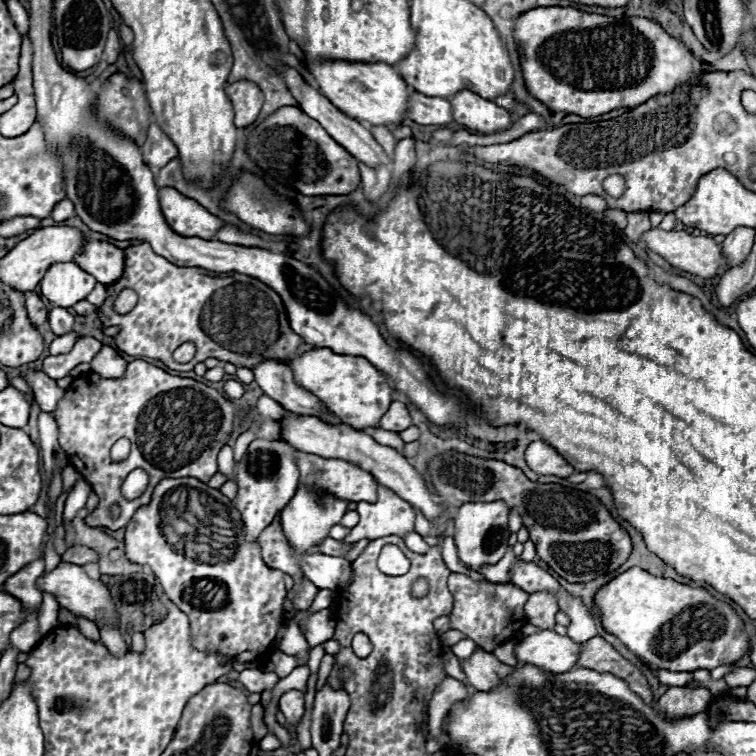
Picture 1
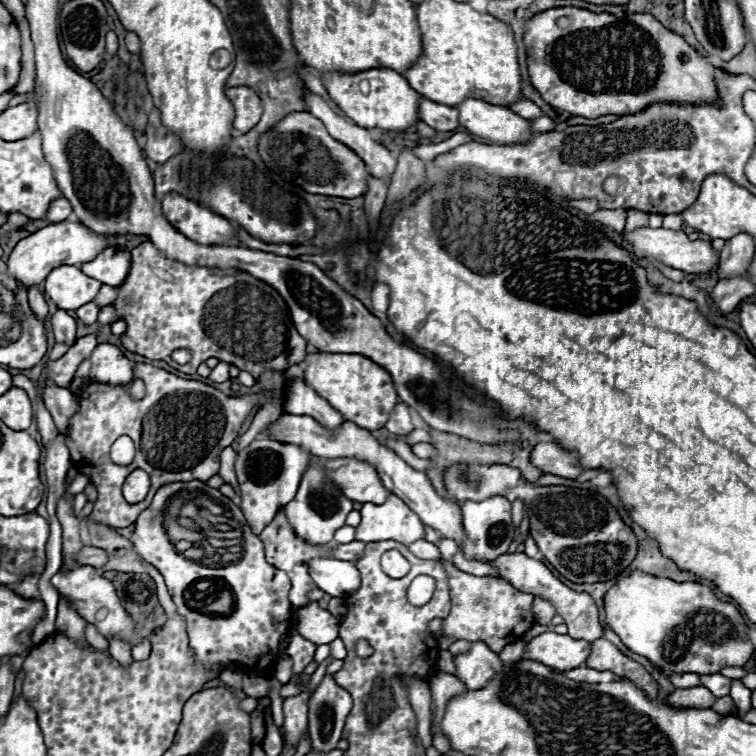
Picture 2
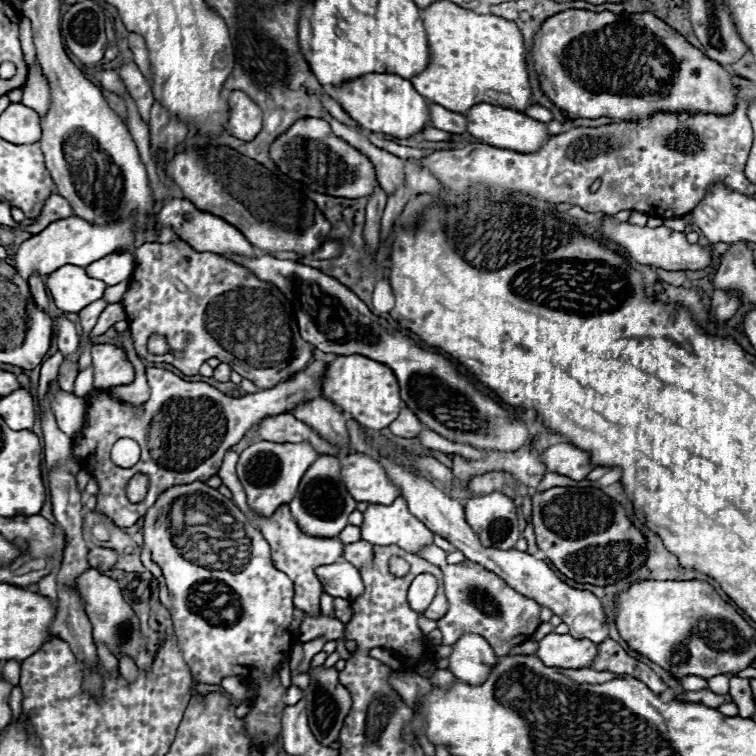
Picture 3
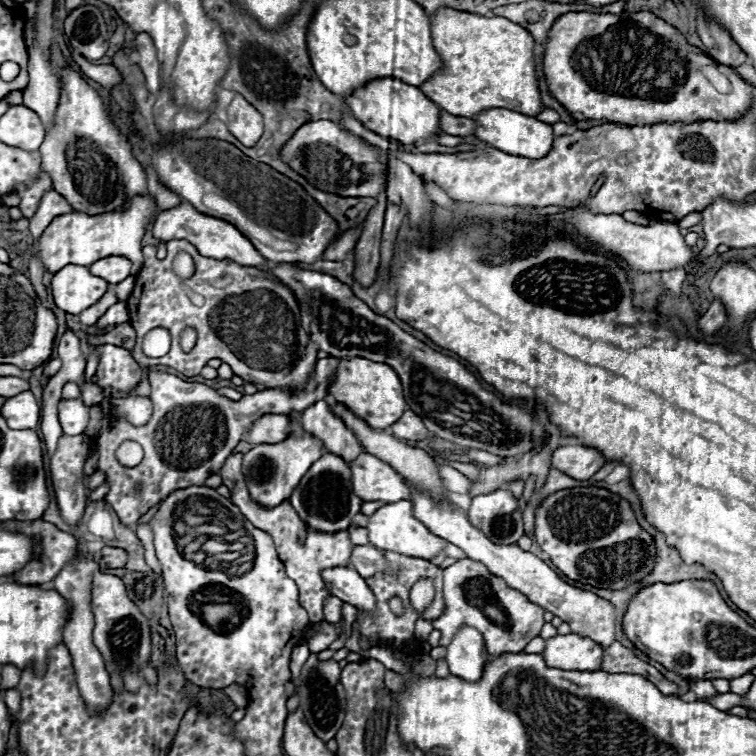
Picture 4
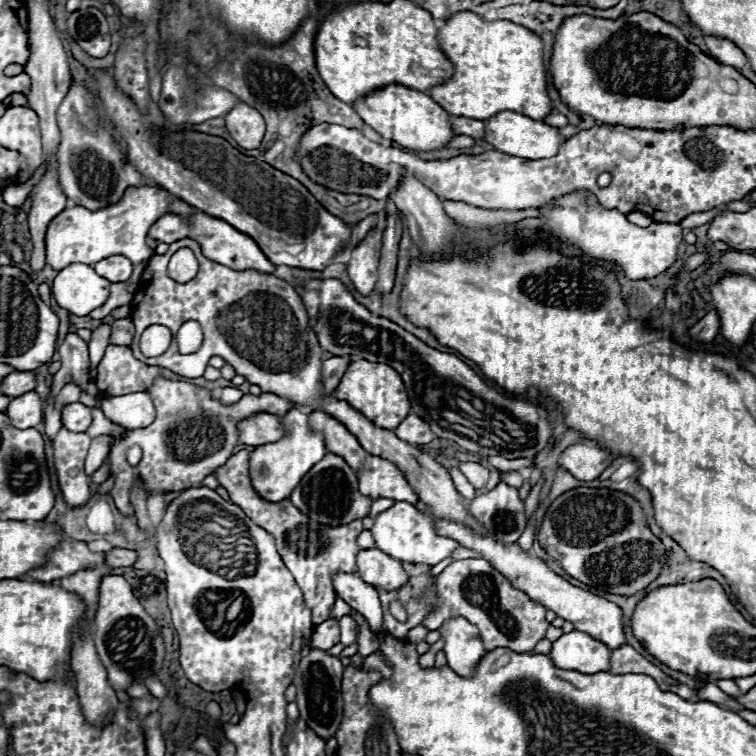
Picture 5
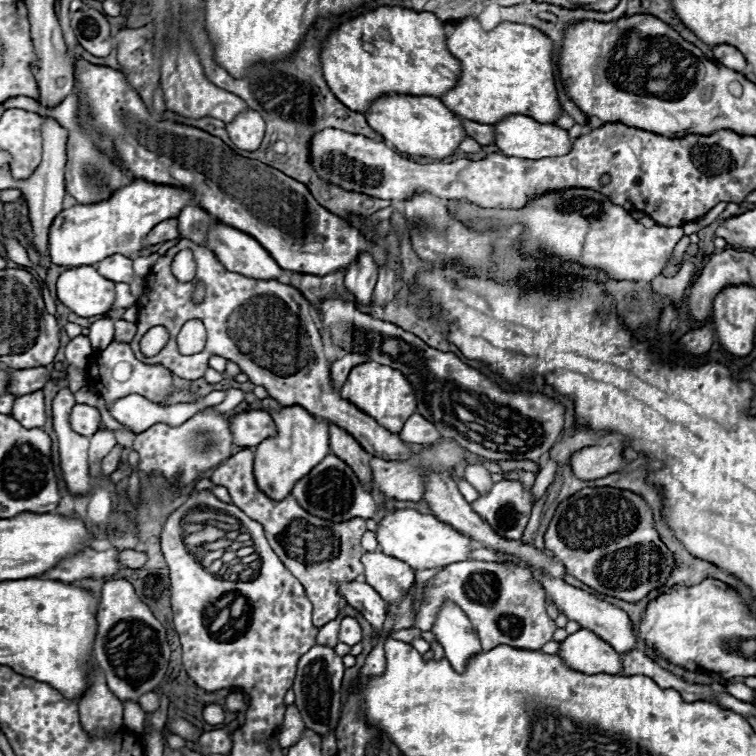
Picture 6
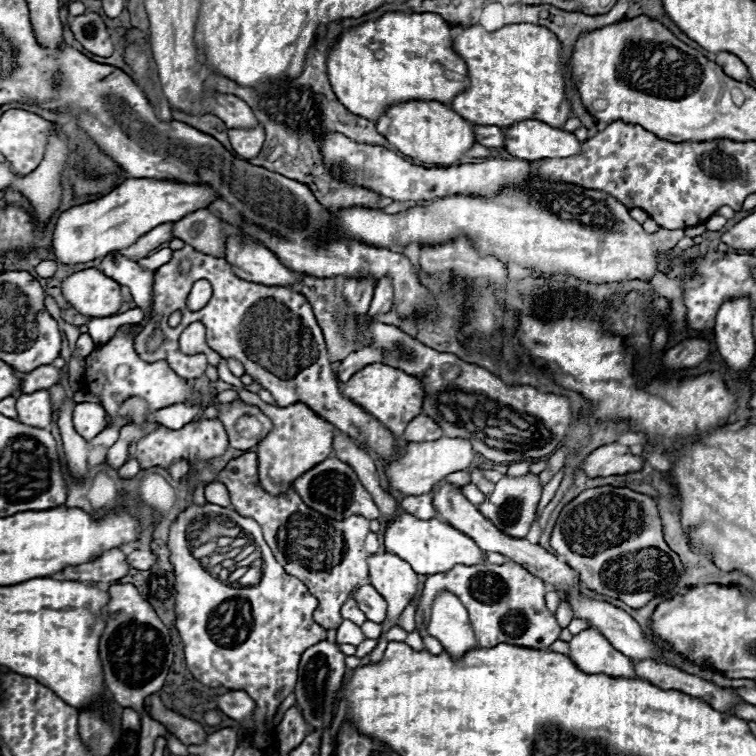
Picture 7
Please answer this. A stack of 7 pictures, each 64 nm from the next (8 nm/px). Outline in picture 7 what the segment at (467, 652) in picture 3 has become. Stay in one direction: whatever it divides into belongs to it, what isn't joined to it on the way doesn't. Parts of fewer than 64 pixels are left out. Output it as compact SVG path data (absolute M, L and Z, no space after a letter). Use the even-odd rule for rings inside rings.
M442 590L434 598L432 608L434 608L434 620L430 616L428 634L436 636L454 658L478 646L474 632L470 628L468 612L452 592Z

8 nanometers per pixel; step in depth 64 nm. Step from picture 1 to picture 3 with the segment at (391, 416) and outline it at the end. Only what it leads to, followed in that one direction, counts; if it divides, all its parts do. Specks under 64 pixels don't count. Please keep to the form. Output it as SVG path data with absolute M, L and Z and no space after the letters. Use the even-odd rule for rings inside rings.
M402 408L400 416L388 428L392 430L392 434L402 436L402 438L416 438L424 430L424 426L420 424L420 420L408 408Z

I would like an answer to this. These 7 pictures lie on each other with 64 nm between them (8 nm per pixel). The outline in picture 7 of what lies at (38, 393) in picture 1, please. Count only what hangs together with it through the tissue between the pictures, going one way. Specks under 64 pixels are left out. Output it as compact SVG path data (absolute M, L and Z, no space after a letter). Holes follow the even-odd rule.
M94 402L76 404L76 408L74 408L74 428L86 440L96 438L104 428L108 428L106 410L102 408L102 404L94 404Z

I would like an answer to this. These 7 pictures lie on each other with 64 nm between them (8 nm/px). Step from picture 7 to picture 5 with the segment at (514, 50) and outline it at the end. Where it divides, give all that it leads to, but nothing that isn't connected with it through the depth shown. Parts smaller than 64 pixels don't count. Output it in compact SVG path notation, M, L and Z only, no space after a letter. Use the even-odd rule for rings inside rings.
M460 12L446 20L438 34L440 48L454 64L454 76L430 90L430 96L452 116L490 120L498 112L520 112L544 120L552 112L548 96L548 68L544 66L544 42L532 30L510 20L484 22L472 12Z

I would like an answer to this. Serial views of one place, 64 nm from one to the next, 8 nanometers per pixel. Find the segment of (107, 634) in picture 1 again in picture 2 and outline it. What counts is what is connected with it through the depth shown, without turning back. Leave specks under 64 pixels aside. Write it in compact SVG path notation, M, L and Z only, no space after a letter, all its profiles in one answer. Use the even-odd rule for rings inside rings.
M110 640L110 656L114 660L118 660L122 666L130 666L132 664L130 646L128 644L122 644L120 640Z

